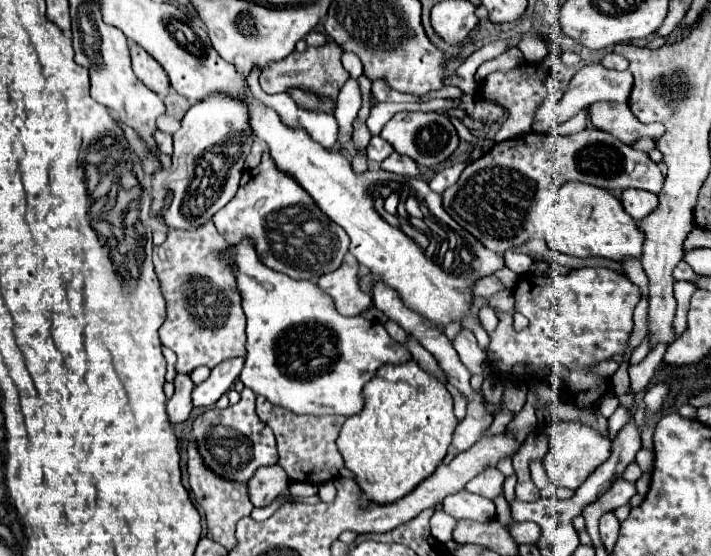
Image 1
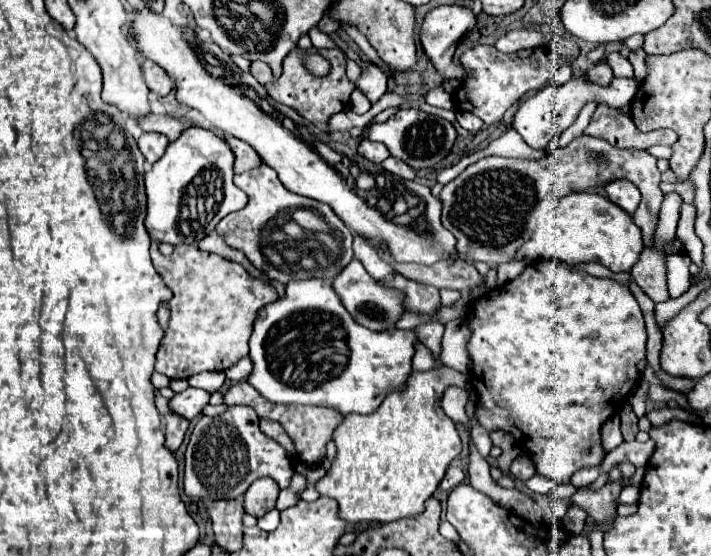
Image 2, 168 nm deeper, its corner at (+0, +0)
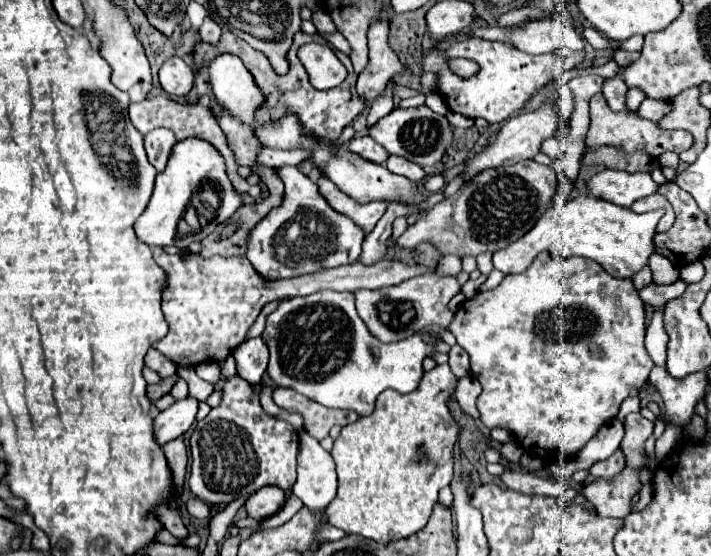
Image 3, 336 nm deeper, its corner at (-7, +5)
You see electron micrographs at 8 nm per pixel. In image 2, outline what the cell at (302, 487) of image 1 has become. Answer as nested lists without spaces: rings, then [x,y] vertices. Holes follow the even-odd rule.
[[[437,367],[425,373],[413,373],[407,381],[407,389],[401,393],[389,393],[381,407],[369,415],[353,417],[345,415],[343,423],[335,429],[333,441],[337,445],[335,461],[327,475],[317,483],[317,491],[331,497],[339,505],[339,517],[347,523],[391,523],[397,519],[415,517],[425,511],[425,501],[437,491],[449,463],[461,453],[461,439],[455,423],[441,409],[441,397],[447,387],[459,385],[467,388],[469,374],[448,367]]]

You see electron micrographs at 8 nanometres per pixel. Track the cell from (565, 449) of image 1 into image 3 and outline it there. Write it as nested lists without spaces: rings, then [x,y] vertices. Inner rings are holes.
[[[542,252],[536,256],[534,264],[520,274],[510,274],[506,276],[496,288],[488,292],[478,292],[474,298],[466,300],[460,310],[454,314],[454,320],[450,324],[450,332],[456,336],[458,344],[468,352],[470,356],[470,366],[472,366],[472,376],[482,384],[482,394],[478,396],[478,410],[480,410],[480,420],[488,428],[504,428],[516,436],[520,446],[524,450],[530,450],[538,454],[540,458],[550,458],[556,454],[562,456],[576,456],[596,434],[598,430],[616,418],[620,404],[628,396],[638,396],[640,388],[648,382],[648,374],[654,368],[654,362],[650,360],[646,348],[644,348],[644,336],[646,336],[646,318],[644,318],[644,302],[638,296],[638,290],[634,288],[632,278],[614,278],[600,264],[594,260],[584,260],[584,258],[554,258],[548,252]]]

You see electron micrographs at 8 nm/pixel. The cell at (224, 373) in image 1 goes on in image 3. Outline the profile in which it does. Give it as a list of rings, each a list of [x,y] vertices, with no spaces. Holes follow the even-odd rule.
[[[186,396],[184,400],[174,400],[174,404],[154,418],[156,428],[156,440],[158,444],[166,444],[178,436],[182,436],[198,414],[198,400],[192,396]]]

